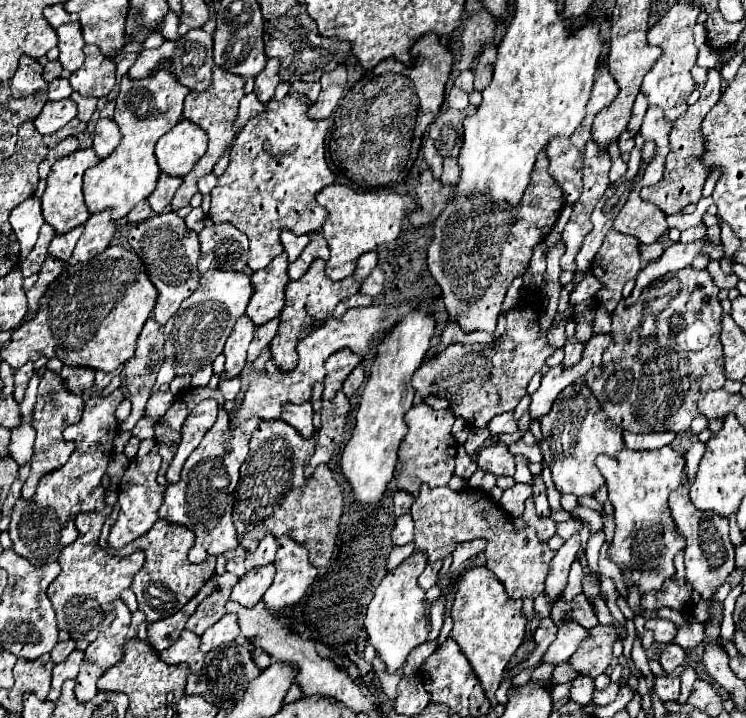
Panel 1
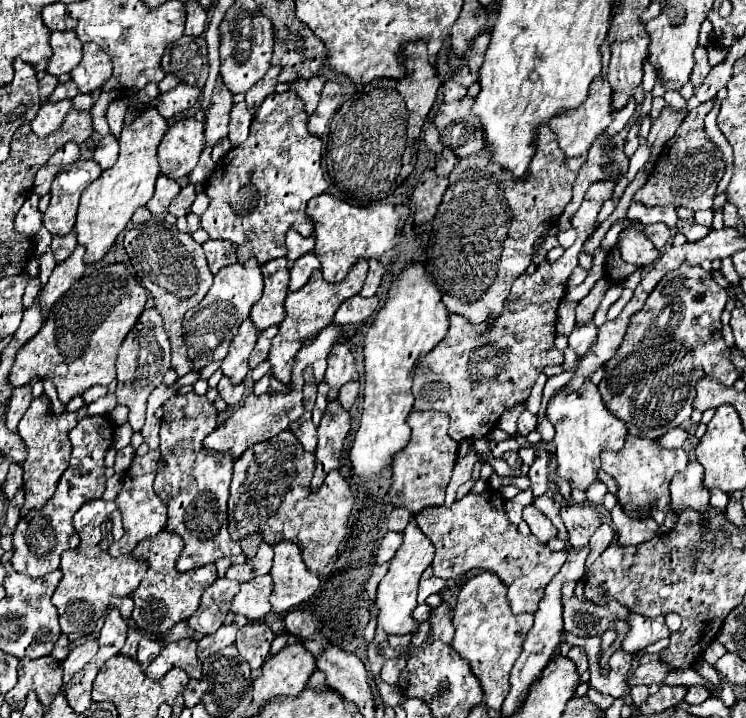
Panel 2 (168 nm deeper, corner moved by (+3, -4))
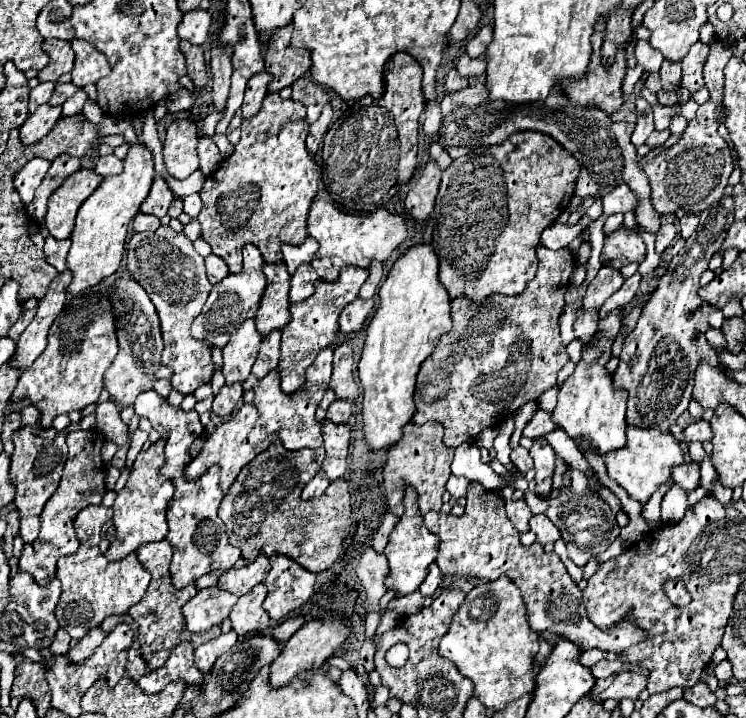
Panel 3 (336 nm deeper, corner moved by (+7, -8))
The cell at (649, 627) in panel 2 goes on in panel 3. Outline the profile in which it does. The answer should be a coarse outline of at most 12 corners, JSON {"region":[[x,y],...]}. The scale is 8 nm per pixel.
{"region":[[498,492],[428,512],[442,574],[508,576],[534,632],[626,652],[648,632],[600,628],[556,552],[524,546]]}

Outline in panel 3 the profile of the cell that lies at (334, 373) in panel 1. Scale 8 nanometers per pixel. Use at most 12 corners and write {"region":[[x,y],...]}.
{"region":[[352,348],[334,350],[330,388],[336,398],[358,398]]}

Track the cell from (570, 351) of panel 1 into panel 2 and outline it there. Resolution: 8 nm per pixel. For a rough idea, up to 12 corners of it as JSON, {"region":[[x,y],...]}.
{"region":[[594,322],[576,326],[570,346],[584,356],[596,340]]}

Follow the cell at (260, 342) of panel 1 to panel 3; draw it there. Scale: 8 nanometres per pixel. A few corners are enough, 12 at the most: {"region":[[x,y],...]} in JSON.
{"region":[[280,330],[262,338],[252,366],[256,378],[278,366]]}

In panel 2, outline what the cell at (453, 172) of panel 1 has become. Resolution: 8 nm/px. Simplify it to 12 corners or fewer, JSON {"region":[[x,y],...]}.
{"region":[[442,150],[436,158],[438,176],[448,176],[458,164],[452,152]]}

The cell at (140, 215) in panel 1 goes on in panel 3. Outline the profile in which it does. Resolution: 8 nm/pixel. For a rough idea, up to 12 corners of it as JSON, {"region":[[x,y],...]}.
{"region":[[138,212],[132,228],[134,232],[156,230],[160,220]]}

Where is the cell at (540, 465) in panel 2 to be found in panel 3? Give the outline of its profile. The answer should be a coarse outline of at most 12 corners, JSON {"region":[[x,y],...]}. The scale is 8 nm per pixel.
{"region":[[544,438],[530,448],[540,498],[552,492],[556,454]]}

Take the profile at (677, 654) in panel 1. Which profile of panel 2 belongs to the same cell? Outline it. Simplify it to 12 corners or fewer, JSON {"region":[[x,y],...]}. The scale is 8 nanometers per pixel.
{"region":[[652,660],[626,678],[630,688],[662,682],[668,666]]}

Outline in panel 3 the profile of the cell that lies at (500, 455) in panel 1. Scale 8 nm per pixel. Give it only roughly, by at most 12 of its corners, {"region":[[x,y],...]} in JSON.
{"region":[[516,448],[510,460],[520,472],[532,468],[532,458],[526,448]]}

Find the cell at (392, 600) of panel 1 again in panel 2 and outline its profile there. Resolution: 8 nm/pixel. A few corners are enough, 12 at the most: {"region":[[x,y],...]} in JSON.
{"region":[[414,524],[378,586],[378,626],[418,630],[412,620],[420,576],[434,544]]}

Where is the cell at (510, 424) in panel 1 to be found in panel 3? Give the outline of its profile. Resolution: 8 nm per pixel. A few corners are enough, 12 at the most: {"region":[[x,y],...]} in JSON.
{"region":[[544,410],[526,422],[522,436],[538,438],[556,428]]}

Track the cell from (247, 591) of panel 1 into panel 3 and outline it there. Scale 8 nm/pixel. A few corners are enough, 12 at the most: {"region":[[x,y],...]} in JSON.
{"region":[[266,586],[238,598],[228,616],[238,636],[272,624],[262,608]]}

